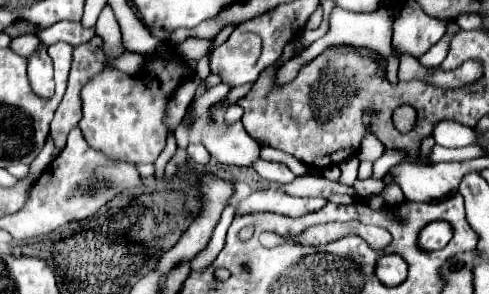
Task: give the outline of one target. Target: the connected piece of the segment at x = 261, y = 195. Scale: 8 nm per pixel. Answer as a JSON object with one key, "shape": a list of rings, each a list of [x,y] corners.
{"shape":[[[258,190],[252,192],[246,200],[238,202],[236,214],[244,212],[278,212],[286,216],[302,216],[314,210],[320,210],[328,200],[324,198],[296,198],[280,190]]]}

